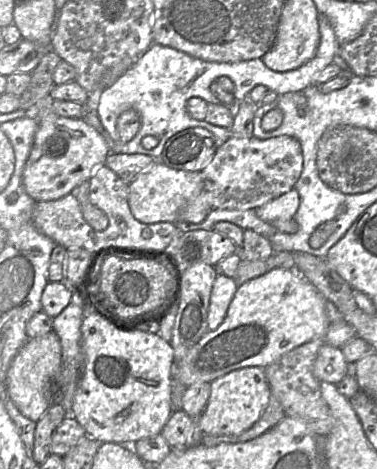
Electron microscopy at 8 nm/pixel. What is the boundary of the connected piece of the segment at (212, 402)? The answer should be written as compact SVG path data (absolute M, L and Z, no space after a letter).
M261 367L235 369L210 383L210 395L197 424L203 434L236 436L250 429L268 405L271 389Z

